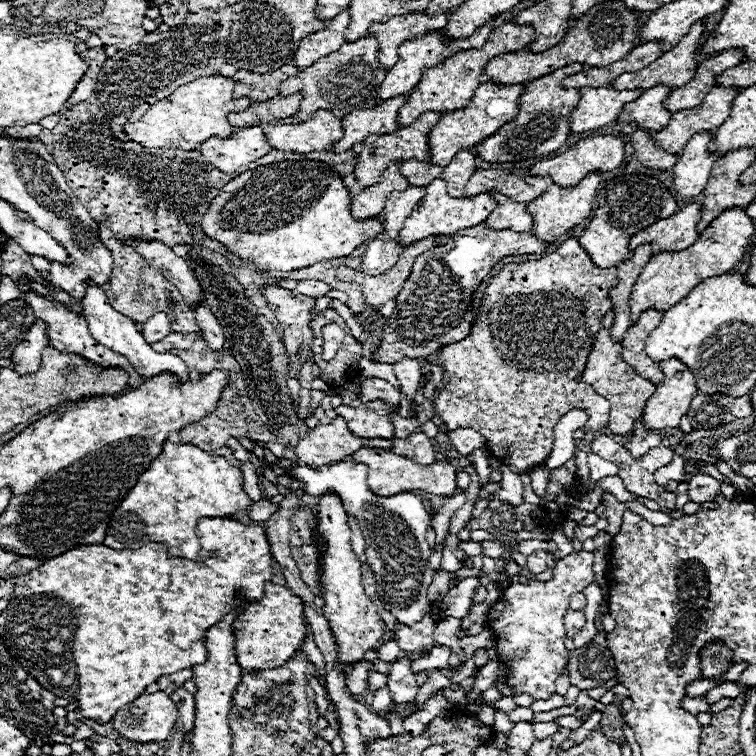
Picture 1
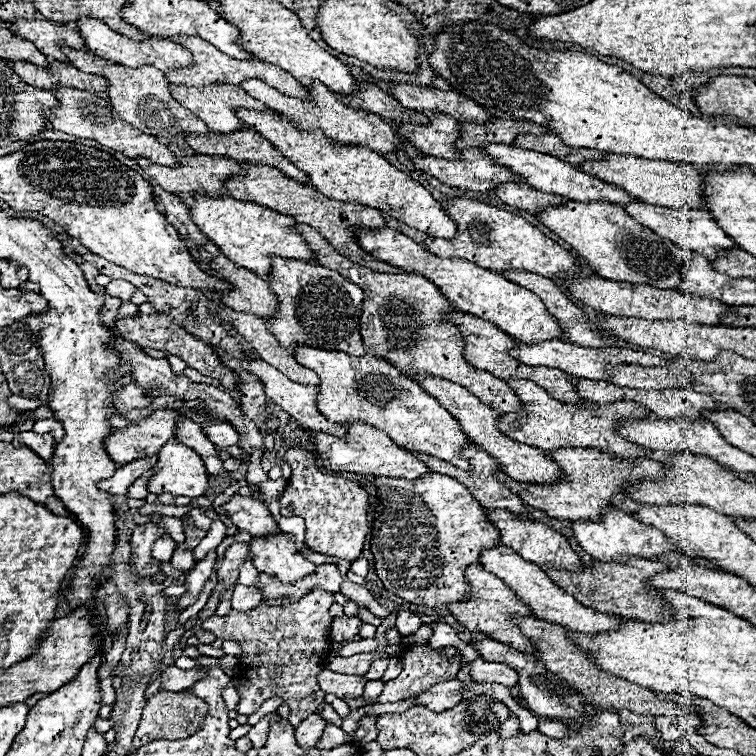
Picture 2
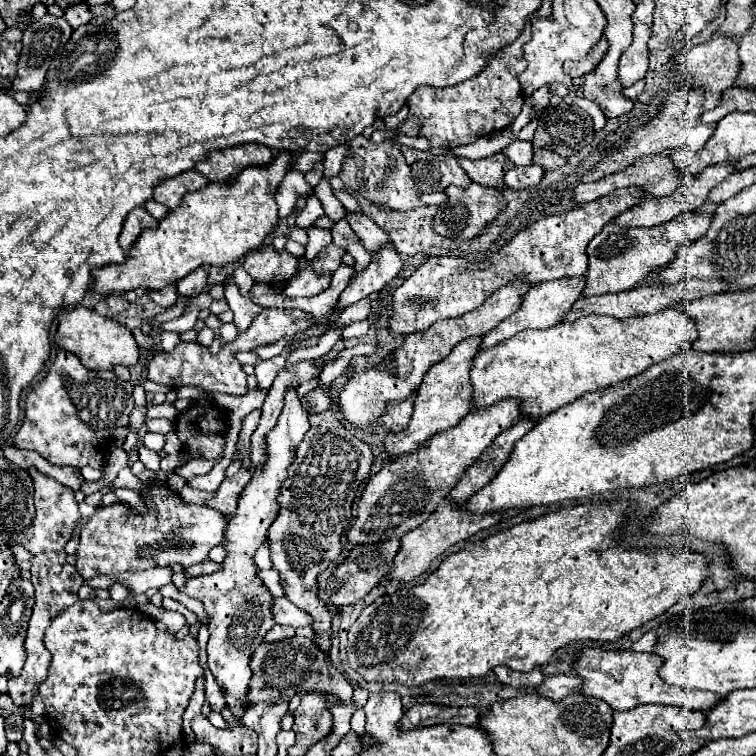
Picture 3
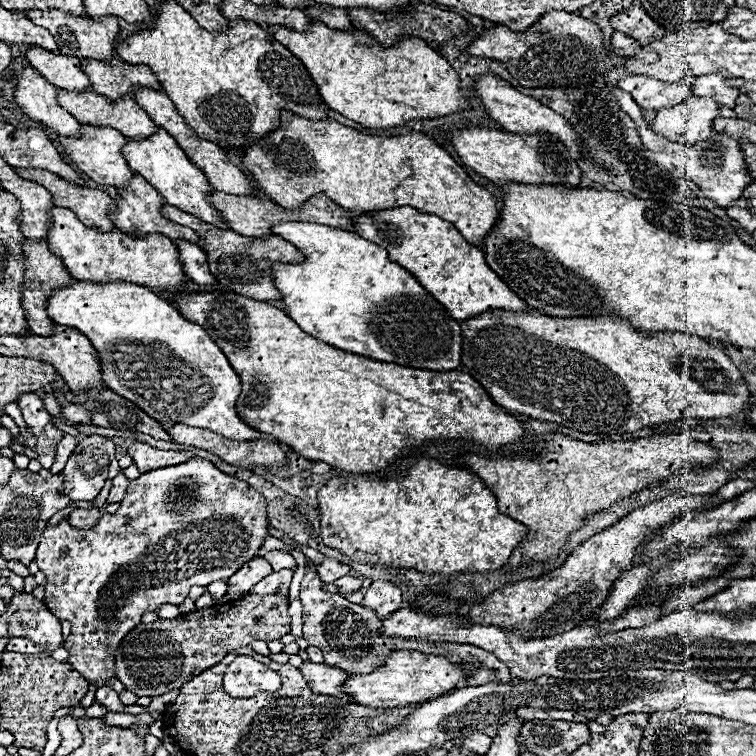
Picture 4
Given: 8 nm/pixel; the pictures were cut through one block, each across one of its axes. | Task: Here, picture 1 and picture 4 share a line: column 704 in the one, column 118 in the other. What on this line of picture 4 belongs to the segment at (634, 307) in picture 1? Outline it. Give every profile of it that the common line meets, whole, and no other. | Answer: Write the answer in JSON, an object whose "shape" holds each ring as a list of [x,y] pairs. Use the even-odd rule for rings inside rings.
{"shape":[[[60,206],[50,210],[50,220],[50,230],[46,232],[48,248],[62,260],[72,278],[94,282],[126,280],[132,284],[152,286],[160,290],[184,290],[186,278],[178,262],[178,250],[164,234],[146,234],[142,238],[134,238],[120,232],[118,228],[102,232],[98,228],[84,226],[72,210]]]}

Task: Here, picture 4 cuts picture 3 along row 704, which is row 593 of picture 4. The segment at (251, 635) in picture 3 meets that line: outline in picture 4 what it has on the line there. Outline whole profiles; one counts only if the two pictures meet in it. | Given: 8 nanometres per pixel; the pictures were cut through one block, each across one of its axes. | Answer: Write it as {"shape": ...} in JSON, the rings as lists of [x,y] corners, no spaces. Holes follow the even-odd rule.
{"shape":[[[252,558],[252,562],[246,562],[236,574],[232,574],[228,596],[234,600],[248,594],[250,588],[262,578],[266,578],[270,572],[272,568],[268,562],[264,562],[264,558]]]}

